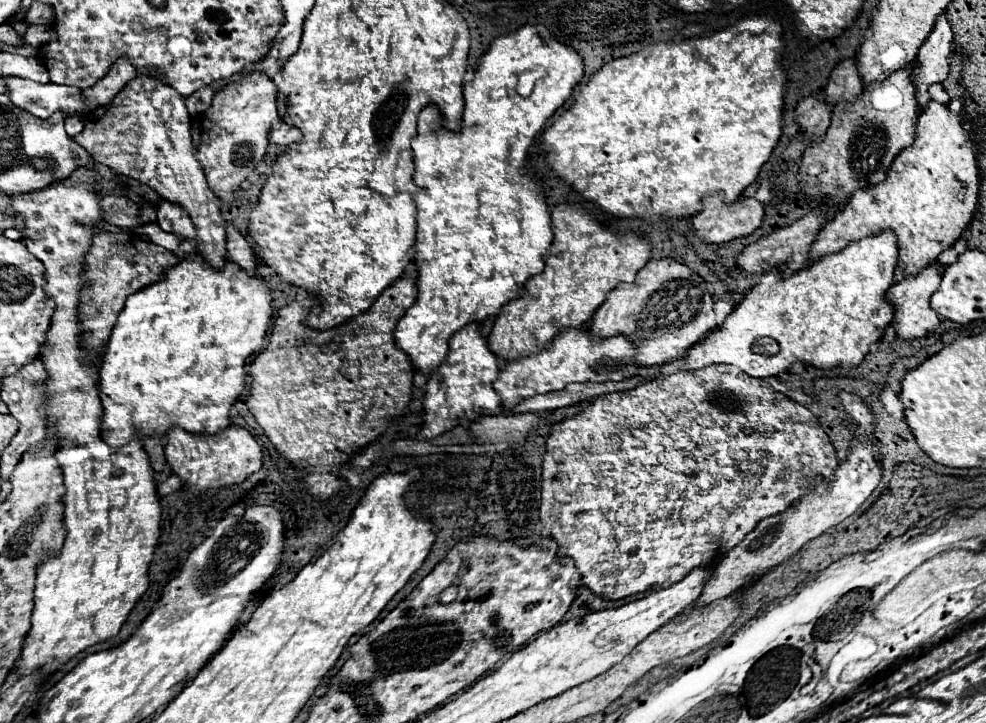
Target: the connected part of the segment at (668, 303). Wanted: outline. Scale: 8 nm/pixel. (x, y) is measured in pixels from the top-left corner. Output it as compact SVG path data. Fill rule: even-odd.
M654 258L636 274L636 280L632 284L622 282L614 290L610 290L604 304L596 310L596 314L590 322L590 330L598 338L608 338L614 334L628 336L638 346L636 360L644 366L668 364L670 360L684 358L688 348L702 342L708 334L712 334L718 328L716 314L714 314L712 306L714 306L714 300L708 290L708 284L702 280L702 276L698 276L692 268L688 268L686 264L682 264L678 260L672 260L672 258L658 258L656 260Z

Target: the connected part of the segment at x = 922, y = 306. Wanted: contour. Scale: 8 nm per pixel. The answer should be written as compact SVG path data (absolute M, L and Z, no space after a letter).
M936 260L936 262L930 262L926 264L918 274L914 276L904 276L900 278L898 282L894 282L888 290L888 300L894 302L896 306L896 312L894 312L894 328L896 332L904 338L904 340L912 340L912 338L920 338L920 336L928 336L940 322L938 314L932 310L930 306L930 298L932 294L938 290L940 286L940 274L938 274L938 268L942 268L942 264Z

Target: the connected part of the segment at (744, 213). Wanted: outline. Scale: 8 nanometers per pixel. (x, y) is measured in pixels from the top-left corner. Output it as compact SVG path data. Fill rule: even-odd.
M714 194L706 206L692 218L696 234L714 244L726 244L734 238L742 238L760 228L764 218L764 204L756 198L738 198L736 202L724 202L720 194Z

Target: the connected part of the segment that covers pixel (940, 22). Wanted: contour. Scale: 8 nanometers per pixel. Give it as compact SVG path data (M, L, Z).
M942 12L936 18L936 24L932 32L928 34L926 42L918 50L918 68L914 70L914 82L916 82L916 96L920 102L920 108L926 108L930 102L928 98L928 86L934 82L944 82L950 70L950 56L952 56L952 28L948 14Z

